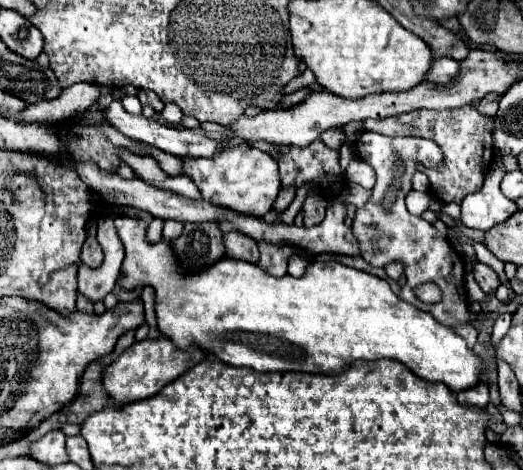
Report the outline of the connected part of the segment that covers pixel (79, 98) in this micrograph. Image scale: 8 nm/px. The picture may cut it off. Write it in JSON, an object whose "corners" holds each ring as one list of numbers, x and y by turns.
{"corners":[[74,83,62,91,58,99,42,101,36,105,28,105,20,111,20,123,56,123,74,117,76,113,86,111,90,103,98,99,100,91,92,83]]}

